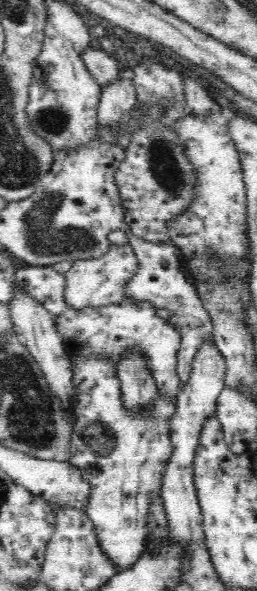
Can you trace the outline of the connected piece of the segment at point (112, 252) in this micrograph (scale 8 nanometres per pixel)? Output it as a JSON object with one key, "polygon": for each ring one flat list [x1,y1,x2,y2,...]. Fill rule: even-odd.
{"polygon":[[129,242,123,245,110,243,108,251,100,257,75,260,64,275,64,301,68,307,80,311,86,307,104,307,130,299,126,287,136,277,138,270,138,258]]}

